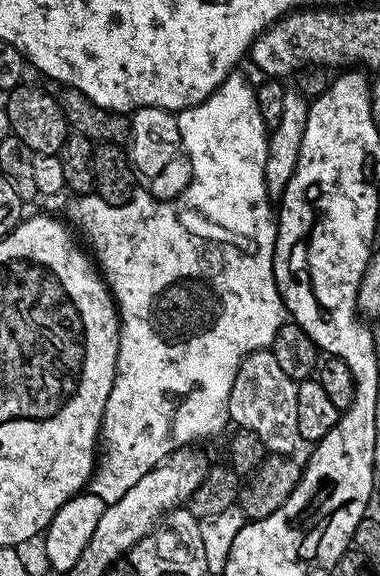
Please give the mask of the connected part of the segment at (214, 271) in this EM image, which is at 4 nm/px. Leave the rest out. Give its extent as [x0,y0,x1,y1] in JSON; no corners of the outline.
[68,72,287,504]

